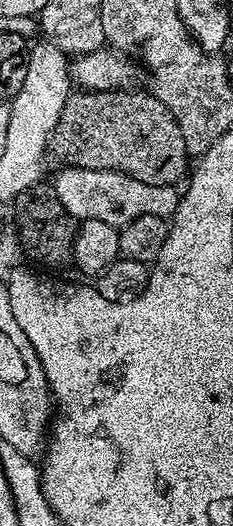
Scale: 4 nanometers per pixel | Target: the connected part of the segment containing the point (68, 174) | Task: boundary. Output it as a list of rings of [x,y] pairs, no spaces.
[[[65,166],[60,171],[57,181],[52,181],[51,184],[53,193],[57,195],[57,204],[66,208],[78,221],[98,220],[120,226],[143,214],[169,218],[177,208],[179,192],[171,184],[139,182],[139,178],[131,178],[115,170],[87,170]]]

